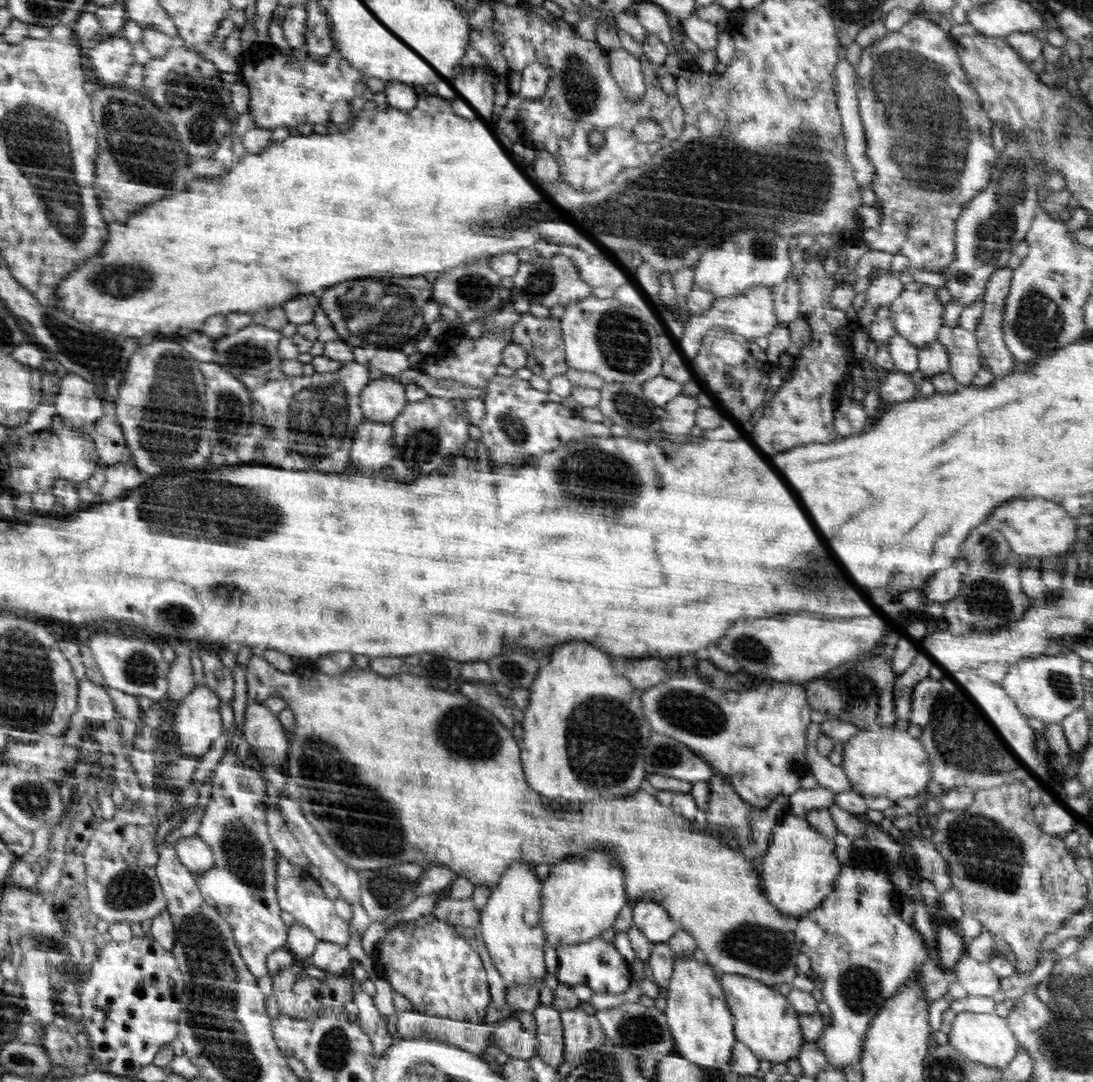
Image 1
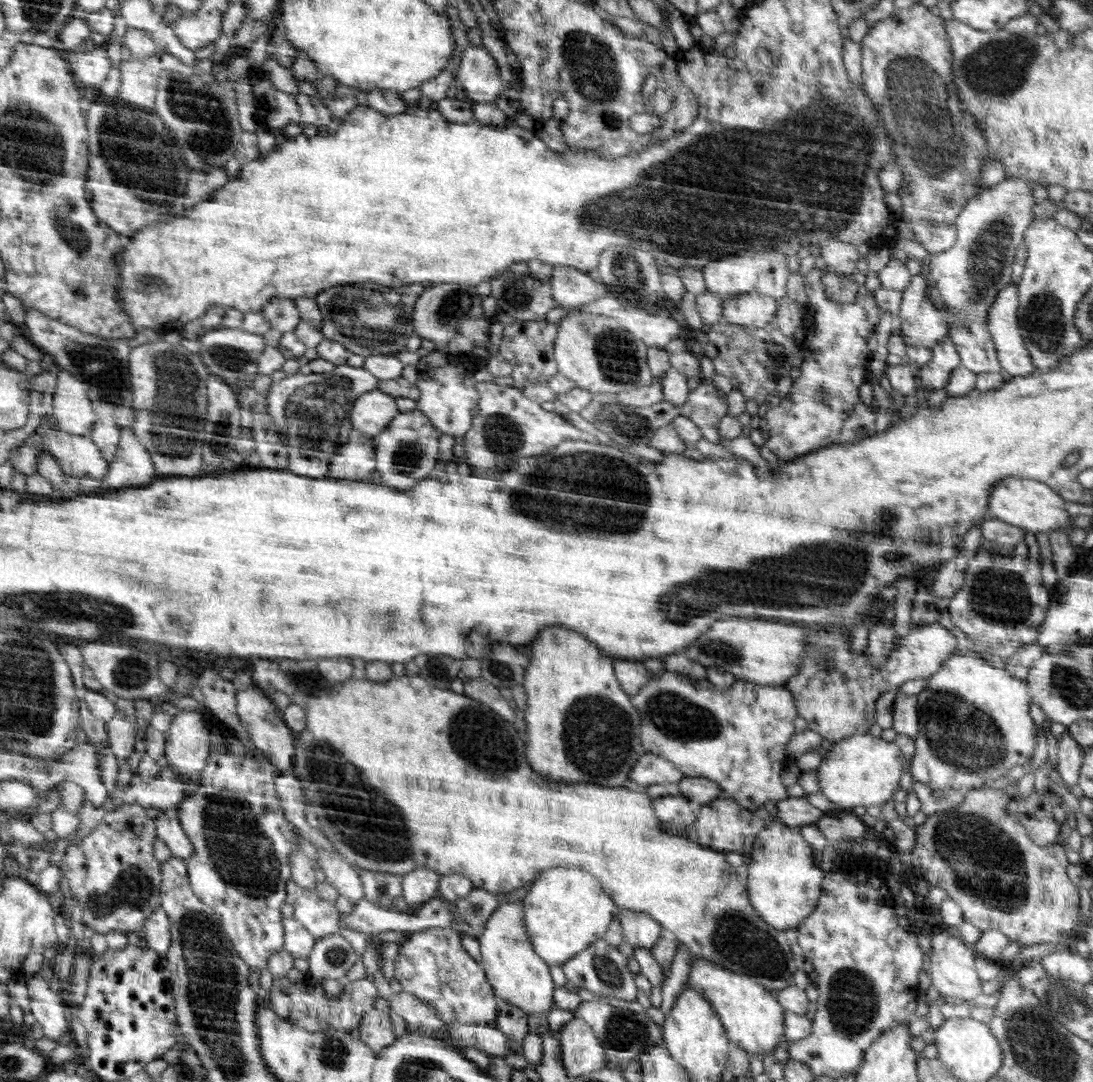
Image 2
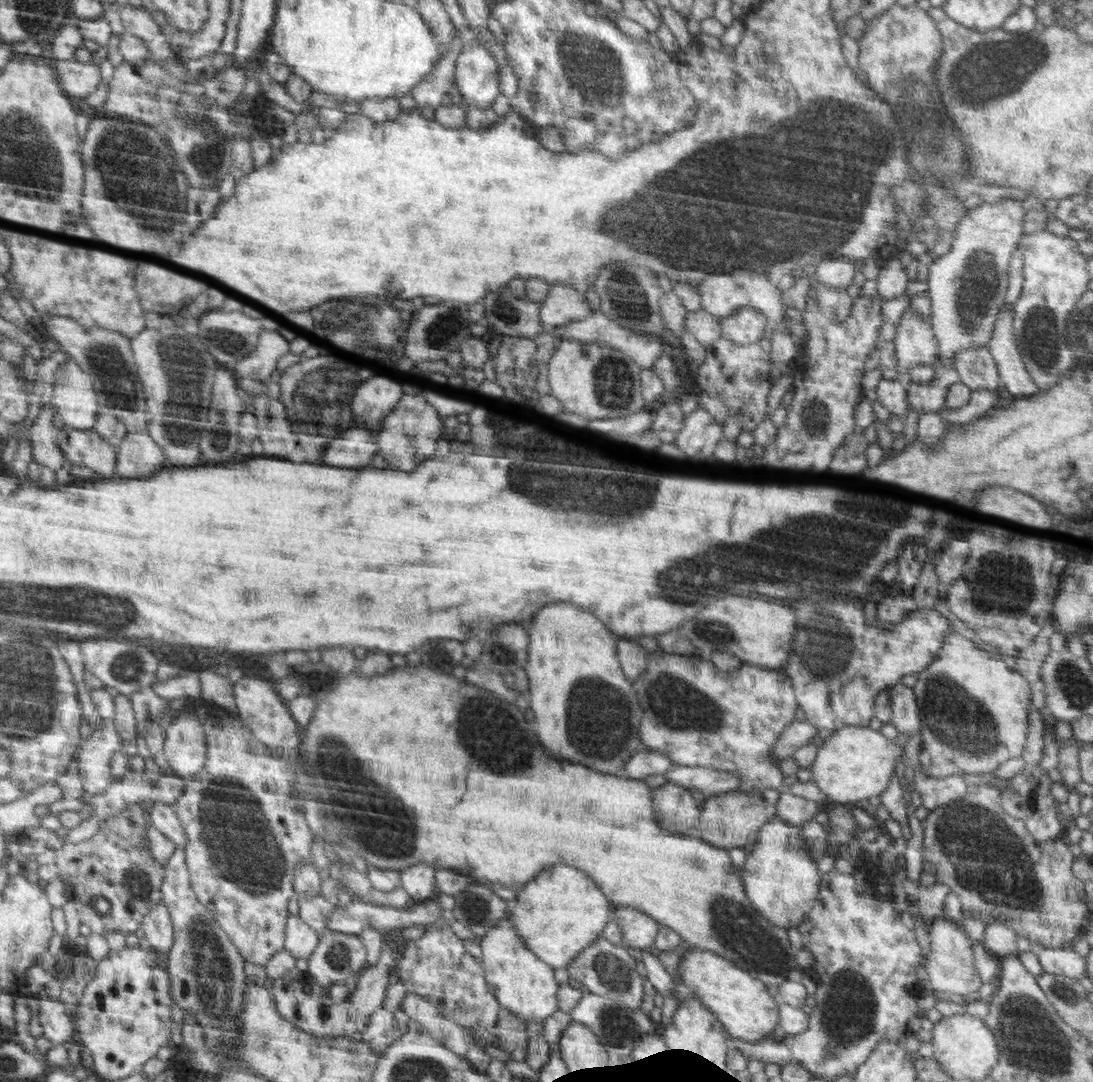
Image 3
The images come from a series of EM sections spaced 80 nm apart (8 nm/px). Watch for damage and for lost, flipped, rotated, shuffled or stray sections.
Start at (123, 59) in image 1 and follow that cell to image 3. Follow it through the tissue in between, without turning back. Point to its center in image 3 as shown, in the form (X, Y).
(81, 80)

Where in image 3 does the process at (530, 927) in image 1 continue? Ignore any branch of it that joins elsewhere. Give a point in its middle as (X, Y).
(526, 986)

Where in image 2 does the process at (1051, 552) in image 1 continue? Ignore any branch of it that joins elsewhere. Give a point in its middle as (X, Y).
(1031, 505)

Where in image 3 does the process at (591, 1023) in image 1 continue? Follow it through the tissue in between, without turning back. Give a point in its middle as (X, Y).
(584, 1055)

